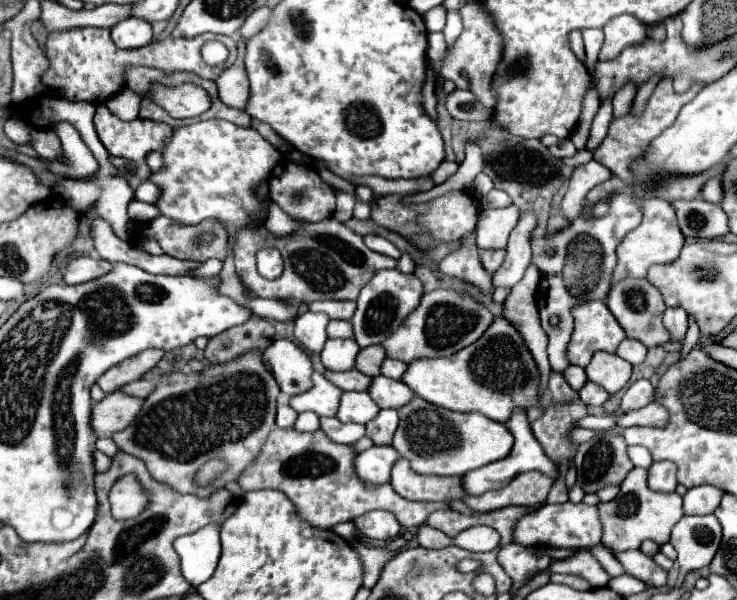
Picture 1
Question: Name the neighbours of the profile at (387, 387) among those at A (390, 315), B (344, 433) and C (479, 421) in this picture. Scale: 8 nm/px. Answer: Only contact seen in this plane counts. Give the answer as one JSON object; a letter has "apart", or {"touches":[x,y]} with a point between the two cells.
{"A":"apart","B":"apart","C":{"touches":[408,403]}}

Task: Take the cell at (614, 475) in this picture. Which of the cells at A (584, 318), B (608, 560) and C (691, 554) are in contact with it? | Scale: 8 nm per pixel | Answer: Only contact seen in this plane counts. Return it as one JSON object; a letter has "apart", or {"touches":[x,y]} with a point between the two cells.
{"A":"apart","B":"apart","C":"apart"}

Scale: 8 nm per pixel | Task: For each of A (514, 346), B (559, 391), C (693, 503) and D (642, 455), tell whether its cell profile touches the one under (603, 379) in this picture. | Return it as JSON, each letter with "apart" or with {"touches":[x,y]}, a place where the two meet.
{"A":"apart","B":"apart","C":"apart","D":"apart"}

